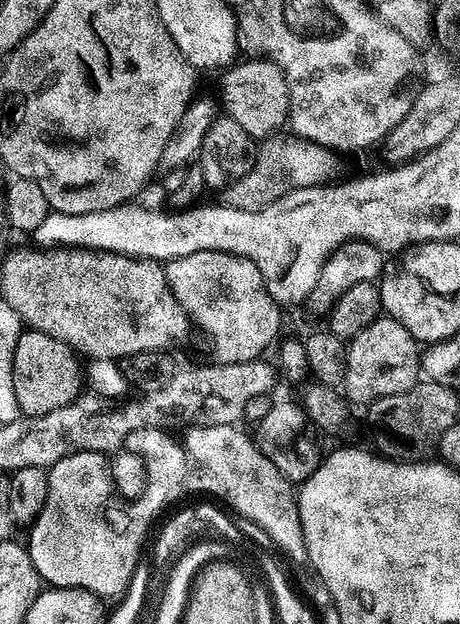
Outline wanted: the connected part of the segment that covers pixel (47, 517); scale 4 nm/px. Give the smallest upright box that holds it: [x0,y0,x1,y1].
[26,452,148,597]

